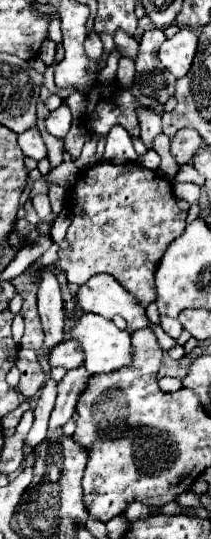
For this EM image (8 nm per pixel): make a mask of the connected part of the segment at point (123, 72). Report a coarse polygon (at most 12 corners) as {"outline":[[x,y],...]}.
{"outline":[[120,57],[116,81],[124,91],[134,85],[134,61]]}

